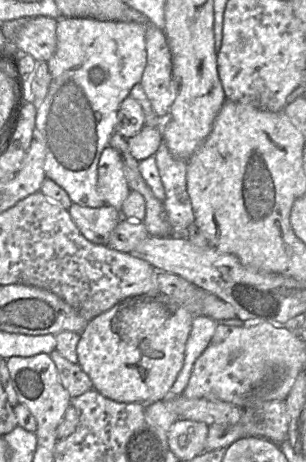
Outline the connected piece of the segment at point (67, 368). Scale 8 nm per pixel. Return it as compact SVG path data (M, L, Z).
M56 349L49 355L56 366L62 386L71 398L80 396L93 389L90 378L78 363L69 362Z

